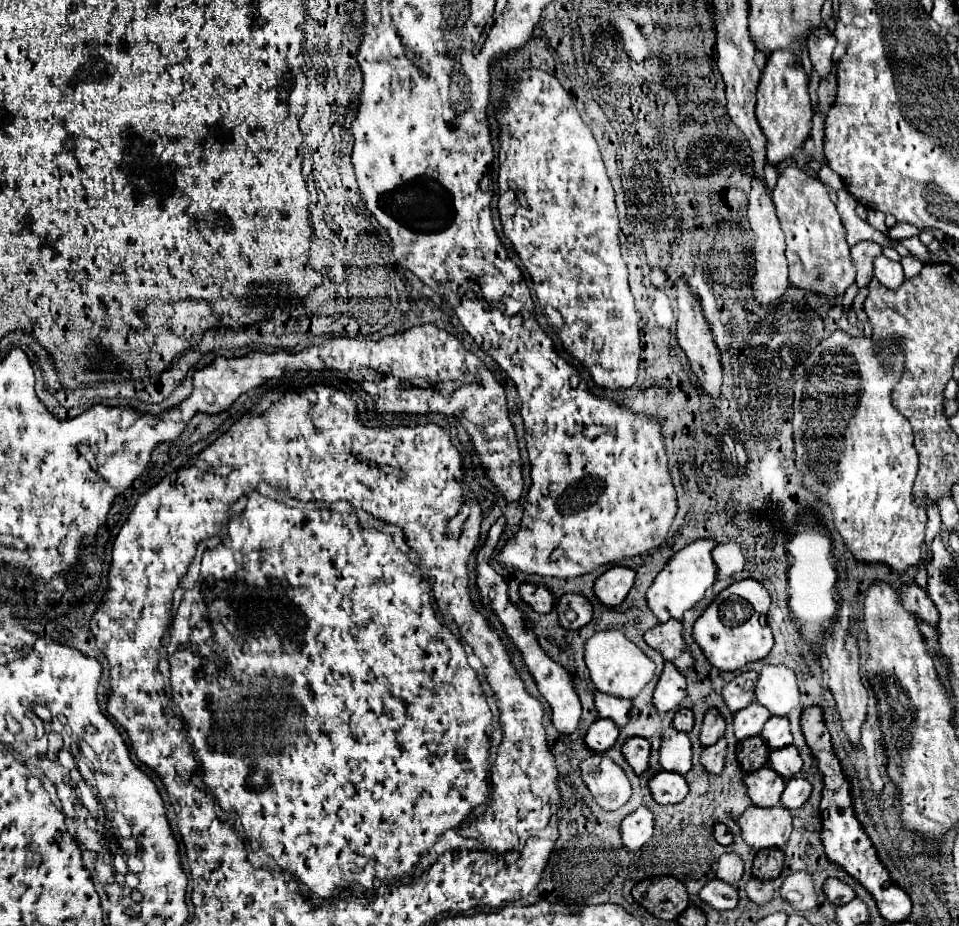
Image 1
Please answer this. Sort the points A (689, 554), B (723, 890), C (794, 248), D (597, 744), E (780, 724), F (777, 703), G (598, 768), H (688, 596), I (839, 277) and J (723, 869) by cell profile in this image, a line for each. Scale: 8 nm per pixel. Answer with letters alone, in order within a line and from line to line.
A H
B
C I
D
E
F
G
J

